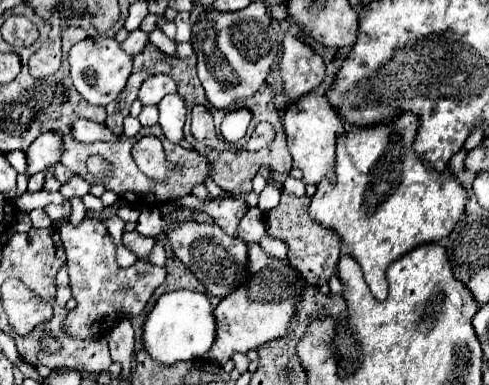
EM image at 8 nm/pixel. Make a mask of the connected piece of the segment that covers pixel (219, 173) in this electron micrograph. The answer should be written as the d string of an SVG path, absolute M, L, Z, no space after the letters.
M273 107L273 125L275 125L277 135L275 135L275 141L273 141L269 147L265 147L265 149L261 149L261 151L257 151L257 153L249 153L249 151L245 151L245 149L237 149L237 151L221 151L221 153L217 155L215 171L213 171L213 181L215 181L221 189L225 189L225 191L229 191L229 193L249 193L249 191L251 191L251 179L257 175L257 171L259 171L259 167L261 167L263 163L271 165L273 171L275 171L275 173L281 173L281 175L287 175L287 173L291 171L291 155L289 155L289 149L287 149L283 125L281 125L281 115L279 115L279 111L275 111L275 107Z

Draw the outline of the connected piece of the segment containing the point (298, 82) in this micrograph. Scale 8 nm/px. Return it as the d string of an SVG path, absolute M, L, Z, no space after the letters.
M285 33L281 73L287 97L297 99L313 91L315 85L321 83L321 77L325 77L323 55L299 37Z

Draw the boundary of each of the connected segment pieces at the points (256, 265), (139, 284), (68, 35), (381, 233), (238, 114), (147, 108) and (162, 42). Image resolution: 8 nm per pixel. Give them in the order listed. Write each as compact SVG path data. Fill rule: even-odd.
M247 243L249 249L249 281L221 299L215 309L217 317L217 341L213 349L205 355L217 365L225 365L231 359L231 353L247 353L261 347L273 339L281 339L289 333L289 325L295 319L299 295L307 287L307 281L299 271L287 261L271 257L263 251L259 243Z
M85 217L81 225L65 223L61 229L61 243L67 253L69 261L69 281L71 291L77 301L77 307L69 311L65 319L65 331L79 339L99 339L113 329L115 323L121 319L137 317L147 301L151 299L153 291L163 283L165 269L155 267L151 263L137 261L135 265L123 269L117 259L117 245L111 239L105 225L97 219Z
M69 27L69 29L63 29L63 51L67 55L67 51L71 49L71 45L75 45L77 41L85 39L87 37L87 31L81 29L81 27Z
M411 111L399 113L393 119L377 125L351 125L343 135L337 137L335 181L331 183L331 179L325 177L317 185L317 193L313 195L309 207L309 215L317 223L335 229L341 235L341 241L347 245L349 255L361 265L365 281L377 301L383 301L387 297L387 267L413 247L447 237L459 223L467 203L467 191L449 167L437 173L413 151L417 131L419 117Z
M237 109L237 111L227 113L225 121L221 123L221 133L223 133L225 141L235 143L235 141L243 139L245 133L247 133L249 121L251 121L251 113L249 113L249 109Z
M143 105L143 111L139 115L139 121L143 127L149 127L149 125L155 125L157 123L157 105Z
M155 29L149 33L149 41L163 53L167 55L175 55L175 41L171 41L161 29Z

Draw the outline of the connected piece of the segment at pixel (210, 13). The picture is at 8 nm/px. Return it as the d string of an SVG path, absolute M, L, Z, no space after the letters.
M253 1L237 13L217 13L211 5L205 7L195 17L191 45L197 53L197 73L207 101L219 111L255 95L265 85L271 65L281 57L277 29L263 1Z

